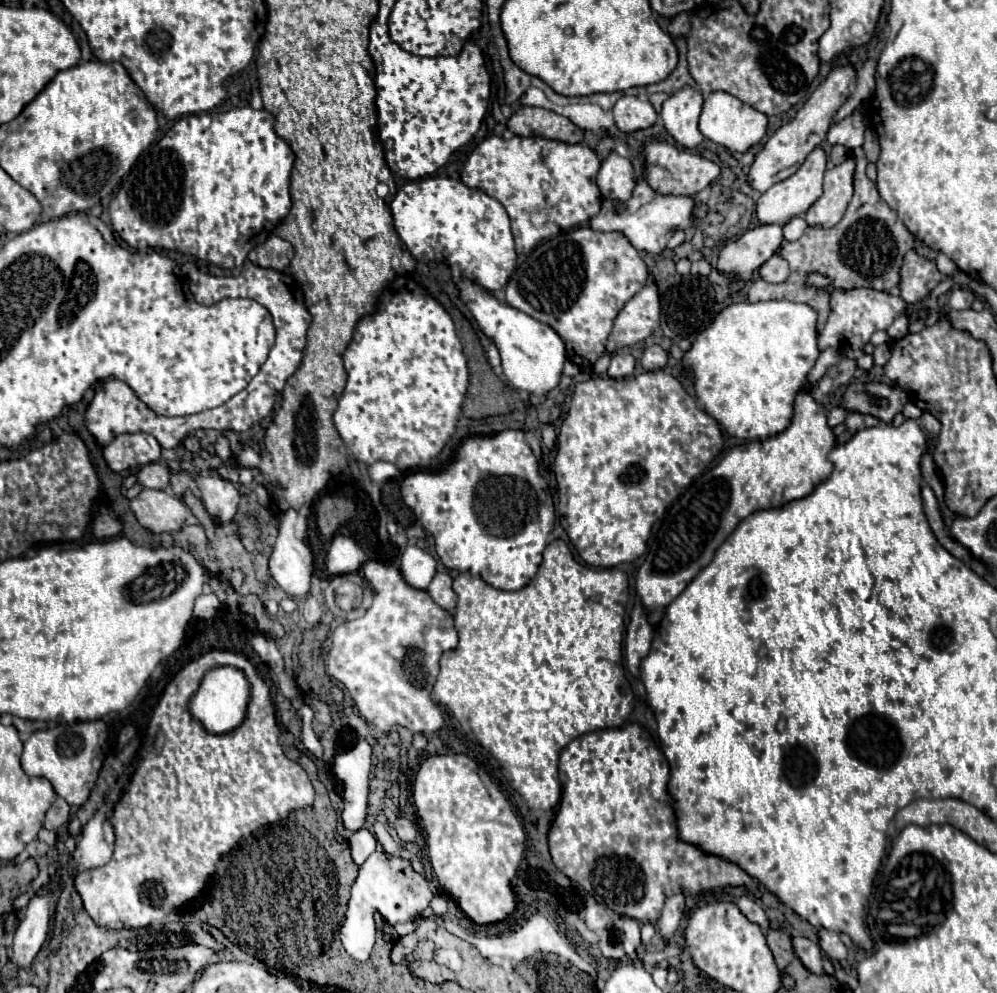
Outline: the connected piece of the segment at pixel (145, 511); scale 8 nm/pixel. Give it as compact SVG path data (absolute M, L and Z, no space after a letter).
M147 488L131 500L131 510L139 524L153 534L179 532L191 512L181 498L169 494L167 490Z

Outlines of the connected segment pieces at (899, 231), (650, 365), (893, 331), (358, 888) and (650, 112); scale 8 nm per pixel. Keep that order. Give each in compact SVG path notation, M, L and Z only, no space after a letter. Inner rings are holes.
M855 148L853 158L857 162L855 168L855 194L853 200L847 206L845 216L833 226L833 228L817 228L809 226L805 234L795 242L783 242L781 256L789 262L791 276L781 284L751 284L749 288L749 300L791 300L791 302L805 302L819 314L817 326L823 330L827 316L831 312L829 306L829 290L853 290L853 288L873 288L889 292L893 286L899 284L899 270L903 264L903 258L909 250L921 248L921 256L935 260L937 250L929 248L921 240L917 240L905 224L899 220L897 212L893 212L885 200L881 200L875 182L871 182L865 174L865 154L863 148ZM811 272L819 272L831 280L829 288L813 288L807 282L807 276Z
M653 344L653 346L649 346L649 348L643 352L643 356L641 356L639 362L641 362L641 366L643 366L645 370L659 370L659 368L665 368L667 358L669 358L669 354L667 354L661 346Z
M900 316L895 319L893 324L886 330L891 340L898 340L908 334L909 318Z
M375 850L361 866L359 866L359 874L357 874L357 882L351 888L351 898L349 898L349 906L345 912L345 922L339 930L339 938L343 942L343 948L347 950L347 954L357 960L357 962L365 962L373 950L375 944L375 922L373 922L373 912L389 912L395 908L397 900L397 914L401 914L401 922L413 922L417 916L421 916L431 898L433 892L429 888L429 882L423 874L419 874L411 862L407 858L401 856L393 856L387 854L385 850Z
M621 96L613 106L615 124L621 132L635 132L651 128L657 120L657 114L649 102L641 102L635 96Z

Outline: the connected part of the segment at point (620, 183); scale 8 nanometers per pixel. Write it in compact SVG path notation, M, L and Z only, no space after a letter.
M611 152L609 158L601 164L597 186L607 200L629 200L635 188L633 164L627 158Z

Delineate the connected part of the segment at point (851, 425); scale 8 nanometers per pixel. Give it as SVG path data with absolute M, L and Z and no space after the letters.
M853 412L853 414L849 414L849 416L845 418L845 426L847 426L847 430L849 430L851 434L855 434L855 432L859 432L859 430L863 430L863 428L869 428L869 426L877 426L877 424L883 424L883 422L879 422L879 420L873 418L873 416L863 416L863 414L859 414L859 412Z

